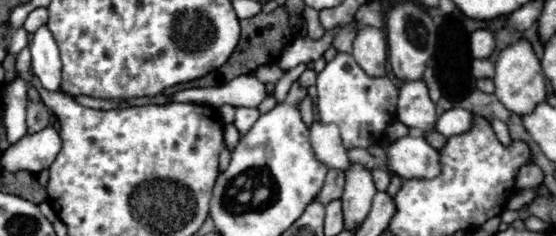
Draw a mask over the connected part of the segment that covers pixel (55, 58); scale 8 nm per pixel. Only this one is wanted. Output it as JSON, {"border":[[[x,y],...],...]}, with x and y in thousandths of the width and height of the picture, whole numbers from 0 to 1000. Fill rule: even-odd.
{"border":[[[83,110],[68,119],[65,144],[58,144],[54,220],[58,220],[58,305],[72,331],[76,373],[83,373],[86,390],[104,390],[112,263],[104,195]]]}

